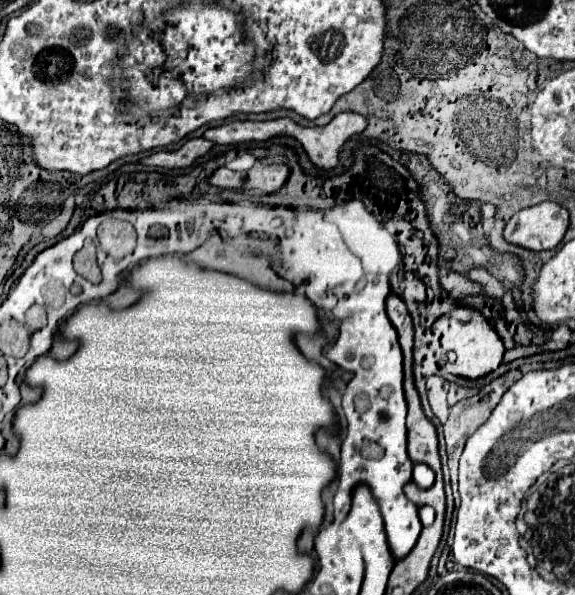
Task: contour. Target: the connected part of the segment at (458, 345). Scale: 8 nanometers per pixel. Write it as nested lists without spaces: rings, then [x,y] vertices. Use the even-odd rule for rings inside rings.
[[[462,304],[452,306],[450,312],[436,318],[436,326],[432,328],[432,332],[436,334],[440,346],[444,348],[446,358],[450,356],[450,360],[446,360],[448,372],[456,374],[456,376],[480,378],[480,376],[496,370],[506,352],[504,342],[498,336],[498,332],[494,330],[494,326],[472,306],[462,306]]]

